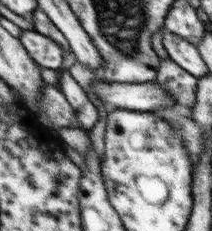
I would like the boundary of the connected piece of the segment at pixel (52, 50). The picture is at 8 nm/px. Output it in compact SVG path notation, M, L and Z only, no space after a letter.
M23 31L20 35L24 47L30 52L32 59L40 64L40 67L46 69L60 69L62 68L63 48L59 46L55 40L48 39L48 36L42 35L39 32Z

